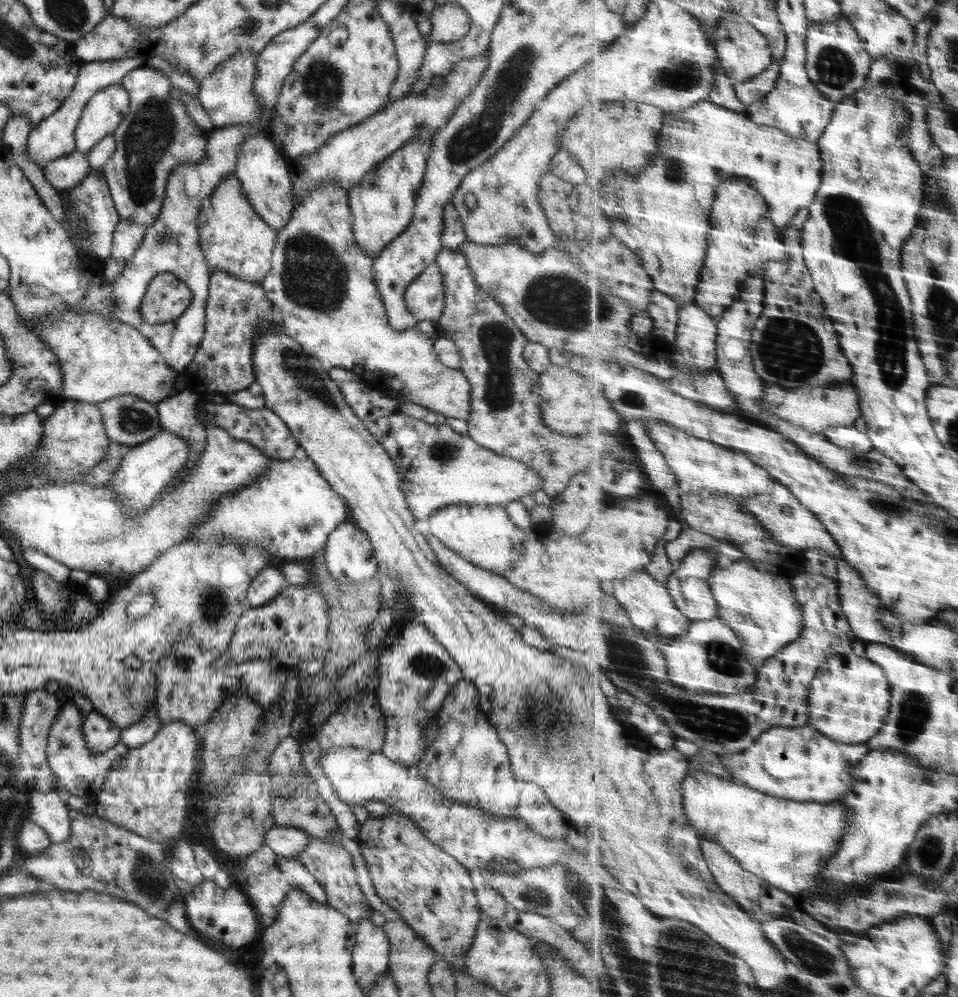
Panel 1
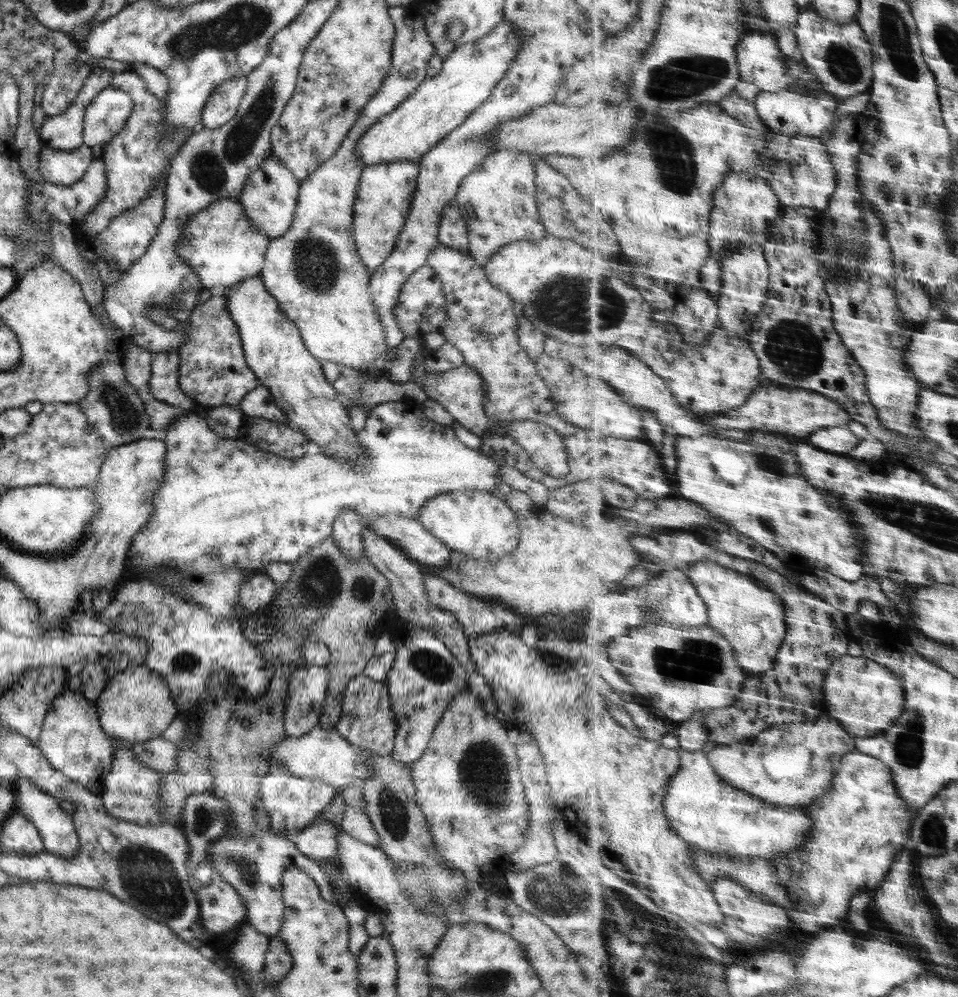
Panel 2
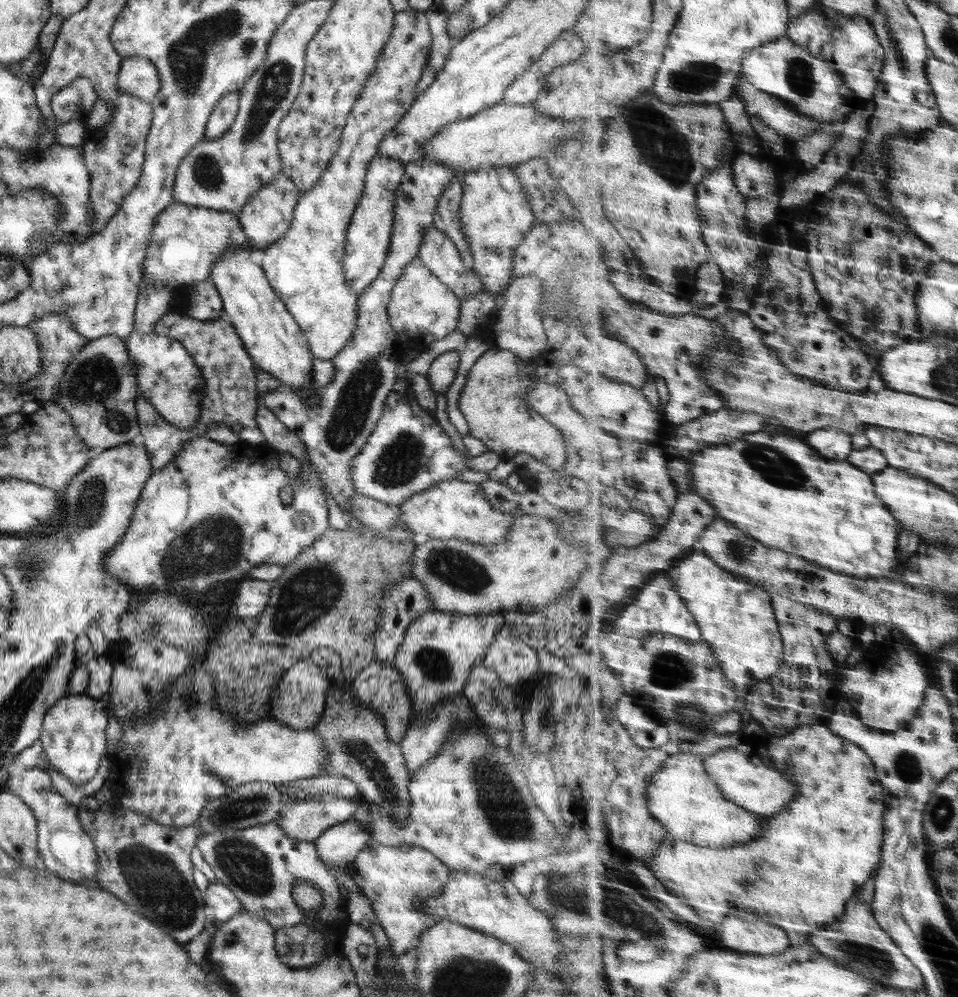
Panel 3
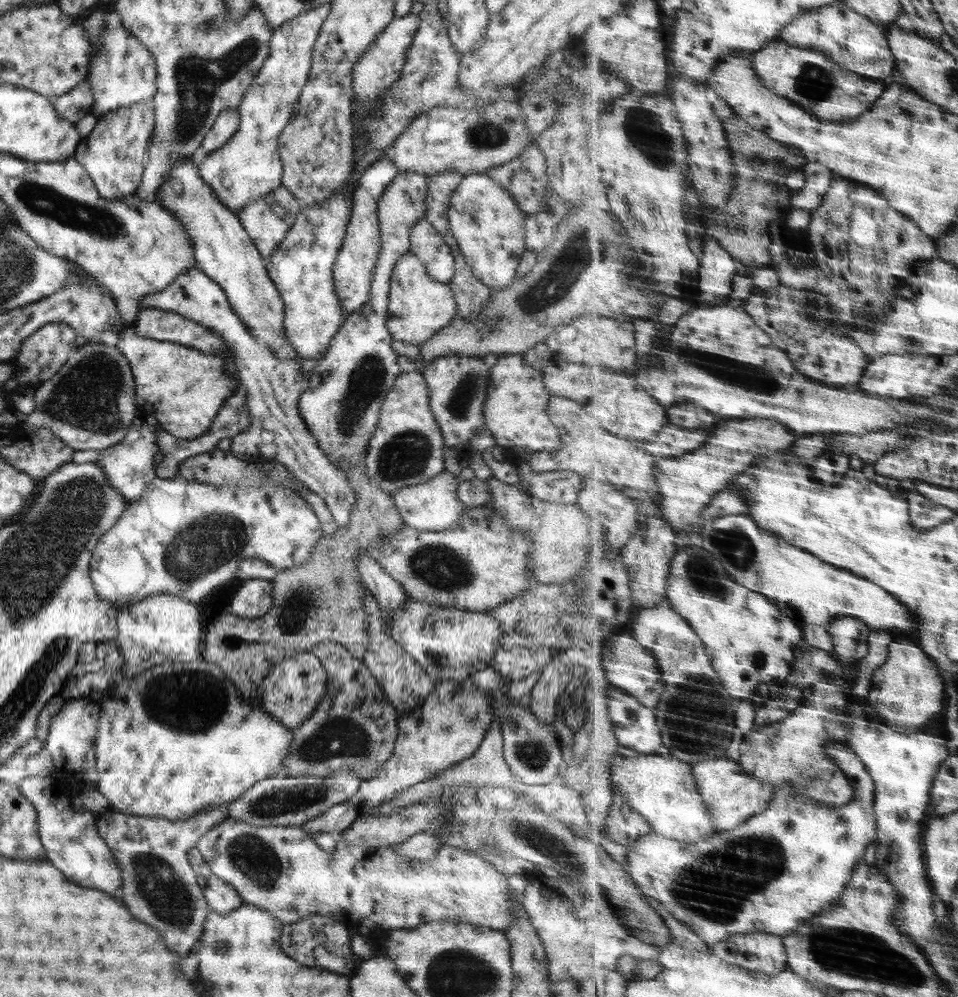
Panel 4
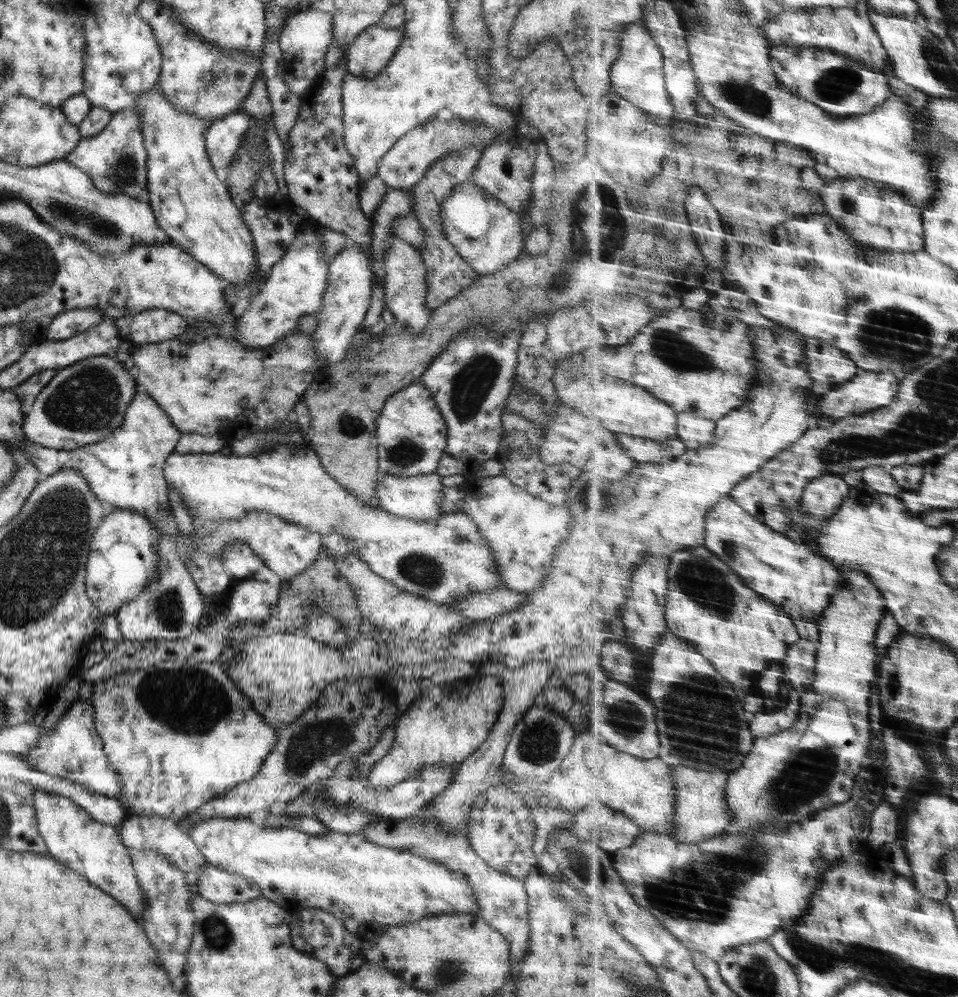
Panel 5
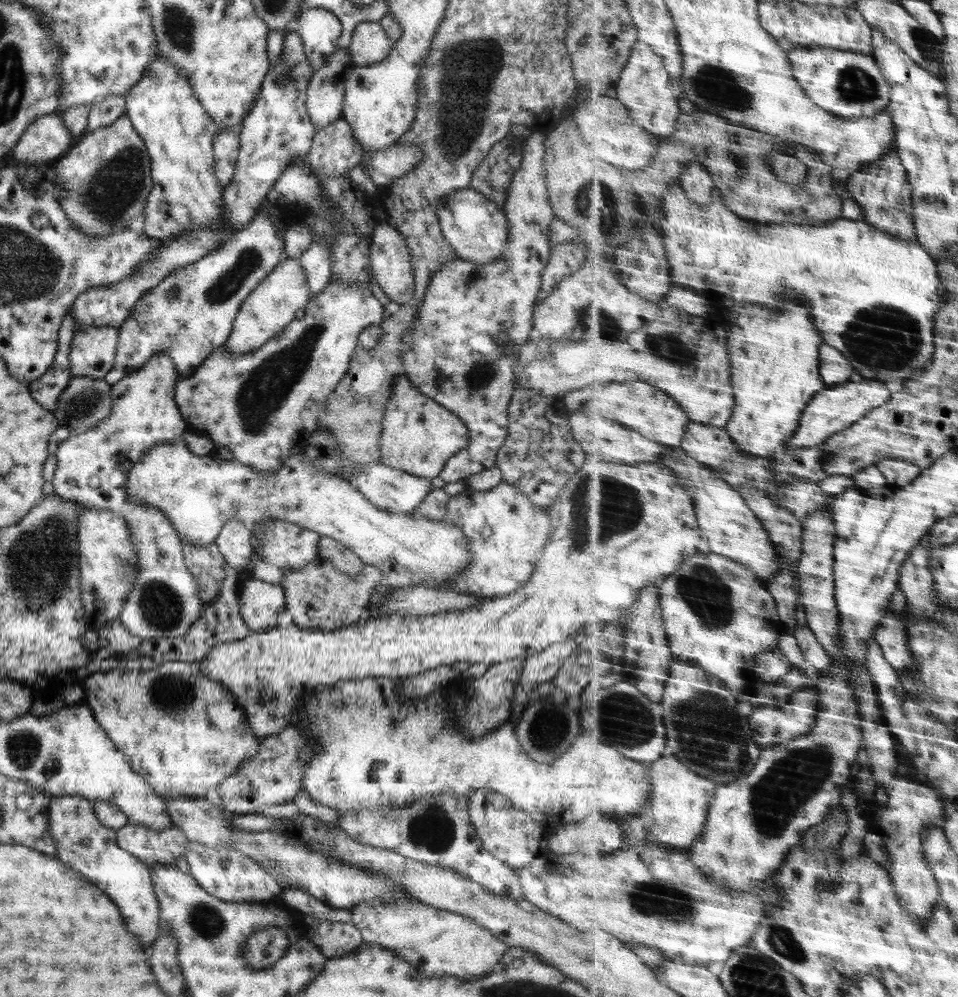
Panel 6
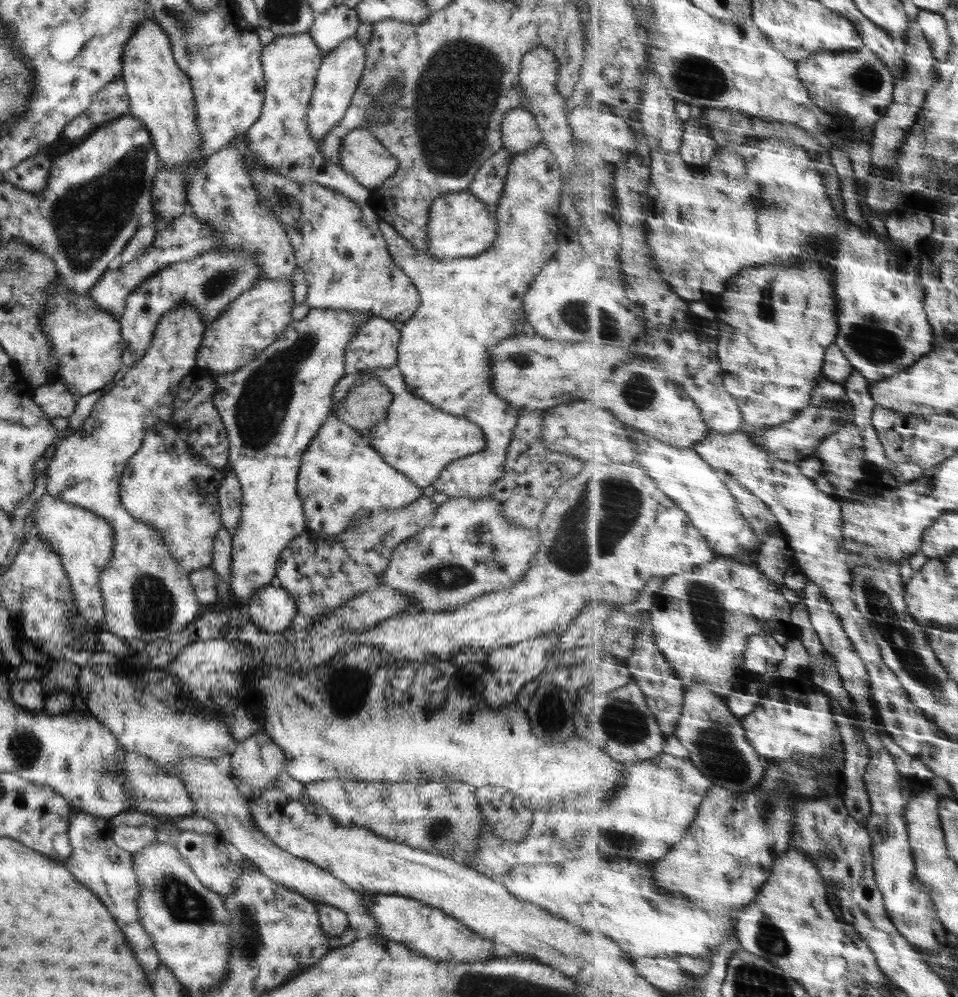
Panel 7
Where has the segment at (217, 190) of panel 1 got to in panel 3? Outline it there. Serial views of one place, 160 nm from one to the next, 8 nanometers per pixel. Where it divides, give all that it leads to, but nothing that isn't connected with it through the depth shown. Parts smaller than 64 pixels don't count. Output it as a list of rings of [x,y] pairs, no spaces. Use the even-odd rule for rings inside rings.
[[[180,202],[169,203],[162,212],[155,218],[150,237],[148,238],[148,247],[144,254],[142,268],[142,282],[138,290],[145,285],[187,285],[196,284],[202,280],[208,280],[211,267],[216,262],[216,258],[234,246],[251,246],[245,233],[241,230],[237,218],[224,210],[213,210],[208,208],[194,207],[181,204]]]

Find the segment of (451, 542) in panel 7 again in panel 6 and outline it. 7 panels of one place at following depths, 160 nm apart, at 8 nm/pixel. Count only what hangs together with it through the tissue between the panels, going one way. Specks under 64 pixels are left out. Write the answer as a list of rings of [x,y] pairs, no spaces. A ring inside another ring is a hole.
[[[502,481],[483,492],[478,492],[472,484],[466,485],[464,490],[449,498],[443,520],[458,526],[467,537],[467,567],[456,572],[454,578],[448,578],[437,589],[453,589],[466,595],[487,598],[509,594],[510,591],[521,588],[523,583],[527,582],[550,531],[545,509],[533,506],[523,494],[520,494],[519,490],[515,490],[515,486],[509,486]]]

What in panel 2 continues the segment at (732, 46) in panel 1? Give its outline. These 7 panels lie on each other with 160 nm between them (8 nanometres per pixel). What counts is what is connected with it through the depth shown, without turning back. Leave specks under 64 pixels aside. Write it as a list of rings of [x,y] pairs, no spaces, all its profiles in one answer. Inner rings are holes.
[[[755,30],[755,32],[747,34],[738,44],[738,67],[742,81],[755,84],[764,94],[779,93],[791,86],[796,90],[796,93],[804,95],[811,91],[829,93],[823,89],[823,84],[819,83],[818,76],[807,66],[802,56],[783,54],[777,36],[772,33]]]

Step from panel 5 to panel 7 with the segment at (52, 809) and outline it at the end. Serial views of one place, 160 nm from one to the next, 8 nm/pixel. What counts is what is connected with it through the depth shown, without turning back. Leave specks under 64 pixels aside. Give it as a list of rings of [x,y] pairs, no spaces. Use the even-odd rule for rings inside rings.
[[[73,809],[68,816],[67,825],[67,838],[71,850],[66,860],[60,863],[107,908],[107,912],[113,916],[119,930],[127,938],[137,962],[143,964],[141,968],[147,974],[157,970],[159,960],[151,938],[147,936],[137,918],[135,899],[138,896],[138,884],[133,870],[132,853],[121,850],[113,842],[111,833],[112,829],[109,828],[106,819],[95,818]]]

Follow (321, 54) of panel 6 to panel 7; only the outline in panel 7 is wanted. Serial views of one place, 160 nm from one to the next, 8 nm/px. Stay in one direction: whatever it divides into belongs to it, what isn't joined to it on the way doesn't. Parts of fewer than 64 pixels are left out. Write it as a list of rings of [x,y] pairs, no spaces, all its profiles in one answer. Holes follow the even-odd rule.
[[[339,5],[323,13],[315,13],[308,33],[323,55],[342,40],[354,36],[360,23],[354,9]]]

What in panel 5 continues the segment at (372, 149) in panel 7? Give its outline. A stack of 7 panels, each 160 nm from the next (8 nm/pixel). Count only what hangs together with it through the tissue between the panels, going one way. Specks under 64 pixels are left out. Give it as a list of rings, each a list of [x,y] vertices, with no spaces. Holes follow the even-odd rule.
[[[430,118],[403,134],[391,145],[391,148],[379,159],[376,175],[386,187],[409,191],[436,160],[447,156],[450,152],[461,150],[468,144],[478,146],[482,152],[485,146],[492,143],[492,139],[492,130],[481,121],[480,125],[472,125],[461,124],[457,118],[448,121]]]

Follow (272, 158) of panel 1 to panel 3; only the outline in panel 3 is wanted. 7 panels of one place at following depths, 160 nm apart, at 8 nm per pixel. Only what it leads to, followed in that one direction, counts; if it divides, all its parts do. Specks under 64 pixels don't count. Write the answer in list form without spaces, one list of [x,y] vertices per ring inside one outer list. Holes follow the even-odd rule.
[[[279,171],[273,180],[259,187],[255,194],[242,204],[239,215],[236,217],[237,223],[253,248],[267,248],[284,235],[290,227],[292,210],[297,202],[298,193],[296,186]]]

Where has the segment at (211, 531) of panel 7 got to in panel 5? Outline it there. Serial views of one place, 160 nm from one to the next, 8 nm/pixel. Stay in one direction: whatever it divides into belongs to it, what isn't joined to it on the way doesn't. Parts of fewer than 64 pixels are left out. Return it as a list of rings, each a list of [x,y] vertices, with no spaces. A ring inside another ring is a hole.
[[[308,446],[277,447],[256,457],[171,452],[164,461],[162,475],[167,488],[175,490],[175,494],[182,499],[181,510],[187,510],[191,515],[201,517],[204,521],[222,521],[241,518],[251,511],[263,511],[321,536],[328,532],[336,532],[346,540],[348,550],[354,551],[371,572],[399,590],[437,604],[454,604],[456,600],[471,592],[485,592],[502,587],[502,580],[491,558],[491,552],[468,514],[461,511],[445,513],[433,522],[415,522],[389,514],[380,507],[364,504],[353,495],[347,494],[347,491],[323,470],[317,455]]]

